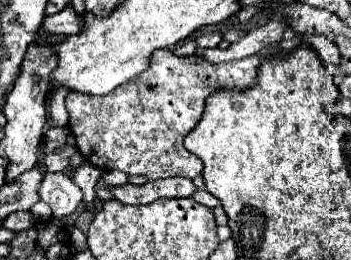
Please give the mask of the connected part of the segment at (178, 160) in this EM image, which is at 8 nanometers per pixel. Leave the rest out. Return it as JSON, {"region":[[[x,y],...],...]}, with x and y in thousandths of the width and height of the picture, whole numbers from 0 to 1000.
{"region":[[[444,196],[444,212],[433,212],[433,258],[422,258],[422,273],[410,273],[387,304],[370,304],[365,319],[348,319],[342,335],[330,335],[319,365],[296,365],[296,373],[194,365],[188,373],[188,419],[199,435],[194,481],[205,519],[217,527],[217,565],[251,627],[262,627],[268,642],[285,642],[291,658],[336,650],[336,658],[353,658],[359,673],[405,673],[422,696],[473,688],[473,681],[553,688],[558,673],[575,665],[581,635],[558,596],[530,581],[524,527],[570,465],[587,381],[627,342],[695,350],[724,335],[735,319],[735,258],[758,212],[764,196],[746,196],[684,235],[598,242],[581,219],[507,219],[484,196]]]}

